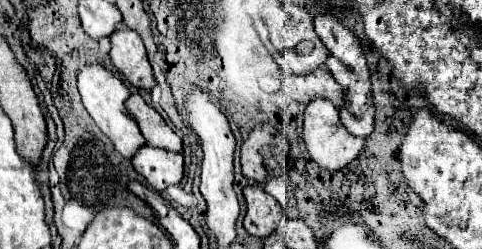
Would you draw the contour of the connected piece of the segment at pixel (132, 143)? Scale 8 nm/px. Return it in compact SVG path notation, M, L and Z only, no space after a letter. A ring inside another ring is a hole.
M90 64L90 66L84 66L82 72L78 74L78 90L82 96L82 104L88 110L88 114L92 116L92 120L96 122L96 126L112 140L114 148L126 160L130 160L134 156L134 152L138 152L138 148L142 148L146 144L146 140L144 140L138 124L132 120L128 108L124 106L124 102L130 98L128 86L116 74L108 72L104 66Z

